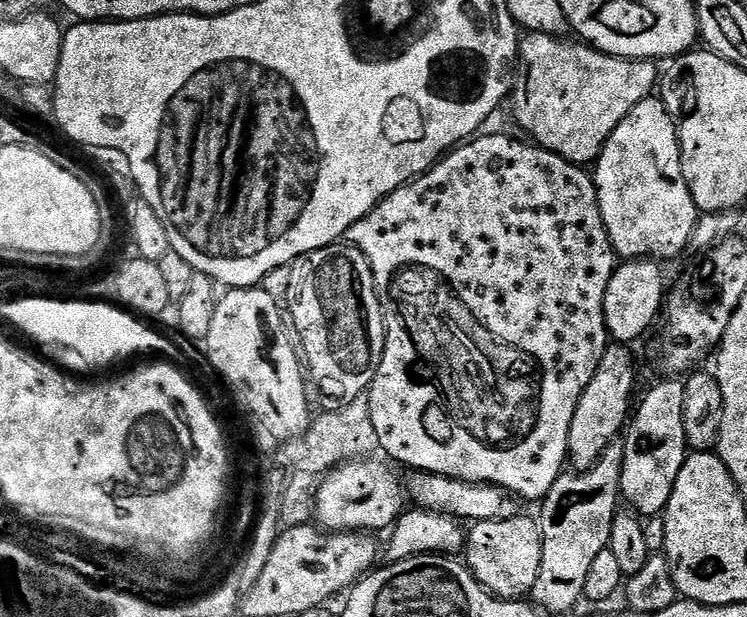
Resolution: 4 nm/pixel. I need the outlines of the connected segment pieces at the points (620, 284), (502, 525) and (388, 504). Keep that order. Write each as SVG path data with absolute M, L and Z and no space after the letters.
M629 260L621 263L610 278L610 286L606 286L604 317L608 335L615 343L635 345L635 340L642 339L648 327L657 323L666 303L666 284L664 288L664 276L660 268L659 263L650 260Z
M527 514L515 516L506 522L481 520L473 523L466 536L467 556L466 566L487 592L492 592L502 600L527 597L534 582L538 582L538 570L542 566L540 525Z
M351 459L319 481L314 492L314 516L319 527L329 532L376 534L379 528L388 530L395 525L406 508L406 488L396 477L397 469L391 463L378 459Z

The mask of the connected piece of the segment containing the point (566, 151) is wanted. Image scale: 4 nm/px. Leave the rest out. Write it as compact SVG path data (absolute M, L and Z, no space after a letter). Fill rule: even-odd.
M541 32L521 35L519 59L522 64L524 60L525 68L518 72L520 124L539 147L566 158L571 164L588 166L599 160L600 151L610 134L614 134L618 122L622 122L622 118L626 118L638 102L649 99L657 91L658 68L651 60L623 60L617 56L607 56L587 43L567 44L566 41Z

